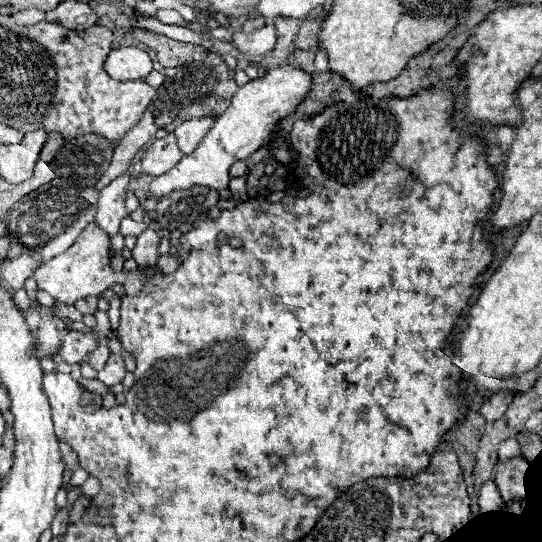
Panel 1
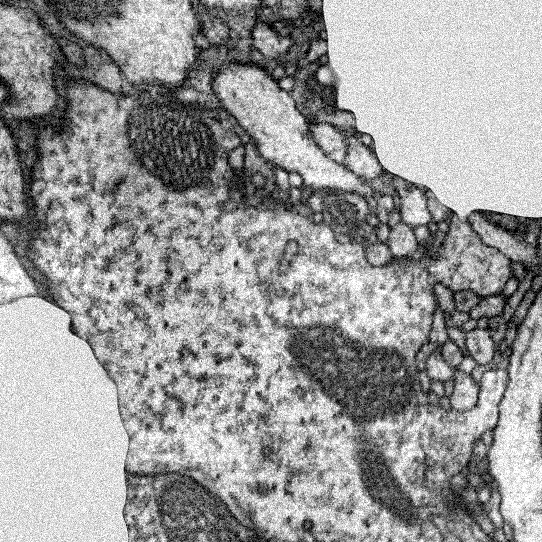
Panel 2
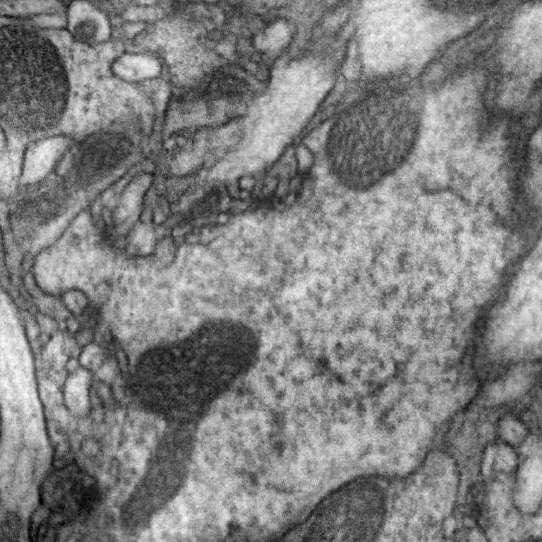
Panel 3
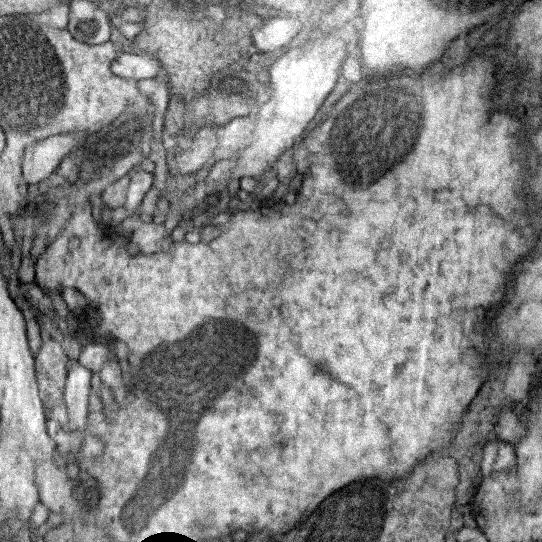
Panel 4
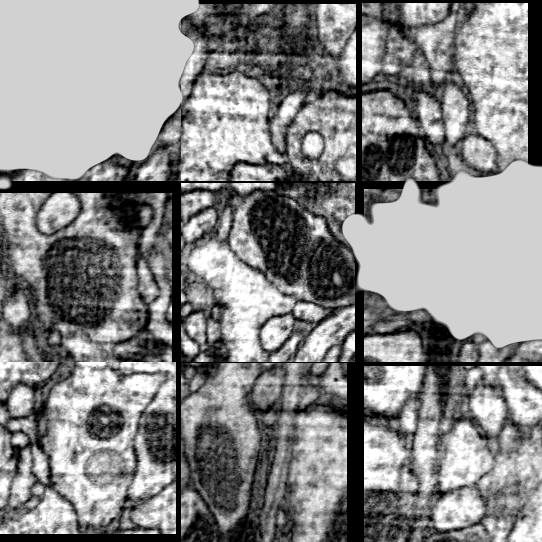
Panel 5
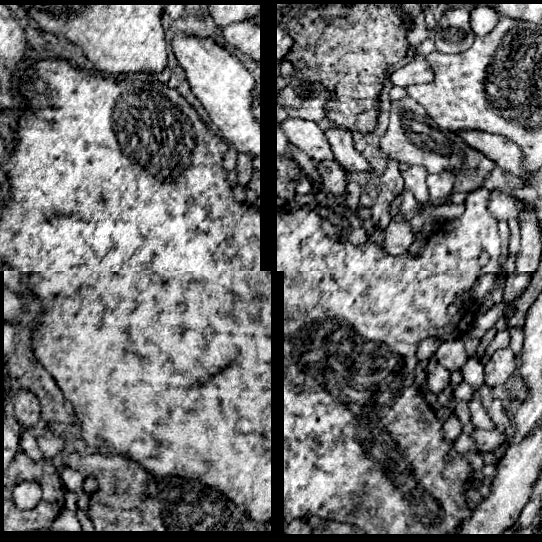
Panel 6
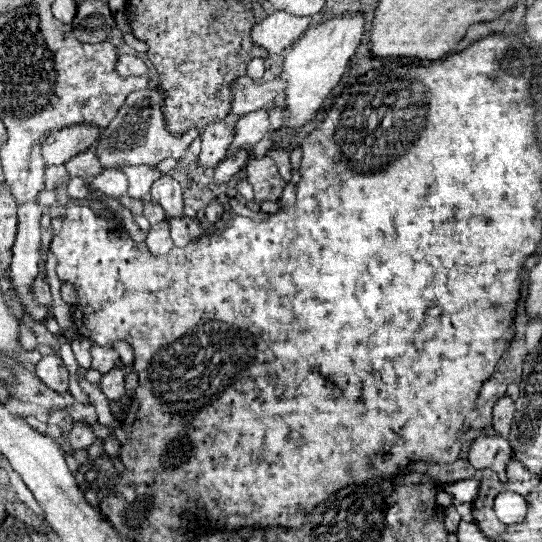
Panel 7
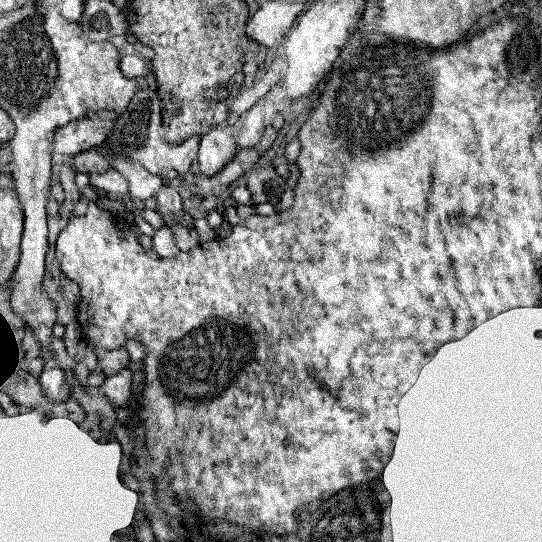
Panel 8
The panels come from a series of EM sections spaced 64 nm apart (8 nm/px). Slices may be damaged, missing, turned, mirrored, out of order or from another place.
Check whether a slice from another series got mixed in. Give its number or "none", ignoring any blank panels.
5

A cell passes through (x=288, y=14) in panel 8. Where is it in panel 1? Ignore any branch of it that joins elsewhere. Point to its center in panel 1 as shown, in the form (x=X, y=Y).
(x=259, y=43)

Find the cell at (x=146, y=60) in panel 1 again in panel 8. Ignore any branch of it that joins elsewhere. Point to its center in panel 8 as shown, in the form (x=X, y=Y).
(x=133, y=66)

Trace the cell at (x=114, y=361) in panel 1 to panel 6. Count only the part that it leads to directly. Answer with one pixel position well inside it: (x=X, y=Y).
(x=437, y=376)

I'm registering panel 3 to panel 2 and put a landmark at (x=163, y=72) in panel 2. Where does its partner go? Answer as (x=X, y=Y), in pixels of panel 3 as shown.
(x=378, y=72)

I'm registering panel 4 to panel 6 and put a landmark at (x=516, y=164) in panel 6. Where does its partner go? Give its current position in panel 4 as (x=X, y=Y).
(x=39, y=167)

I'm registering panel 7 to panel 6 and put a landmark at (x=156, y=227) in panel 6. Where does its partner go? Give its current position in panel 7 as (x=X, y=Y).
(x=375, y=227)

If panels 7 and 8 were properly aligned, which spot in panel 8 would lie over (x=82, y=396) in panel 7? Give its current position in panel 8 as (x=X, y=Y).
(x=85, y=400)

